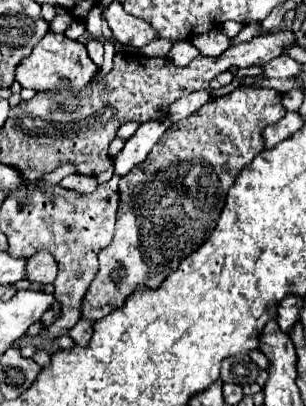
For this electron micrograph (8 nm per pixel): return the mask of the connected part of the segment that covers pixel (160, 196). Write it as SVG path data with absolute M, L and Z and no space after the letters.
M242 84L234 92L206 102L198 112L172 124L152 148L148 160L140 164L140 168L128 172L128 176L120 178L120 208L116 216L118 220L114 240L100 252L100 270L84 296L82 318L68 332L76 344L86 346L92 336L92 324L114 308L122 306L132 290L138 286L156 288L180 266L184 258L188 258L192 252L196 252L196 248L200 248L200 244L204 244L220 218L226 194L232 188L234 178L244 168L244 164L250 164L254 156L264 150L264 128L276 124L276 120L280 120L284 114L286 108L282 106L282 94L278 90Z

